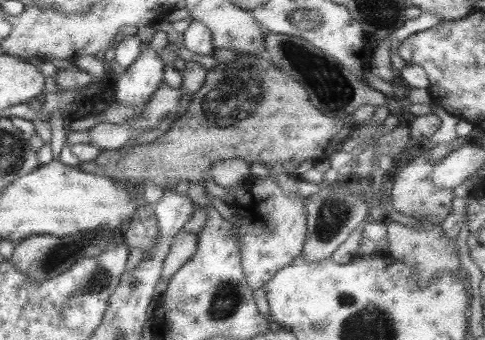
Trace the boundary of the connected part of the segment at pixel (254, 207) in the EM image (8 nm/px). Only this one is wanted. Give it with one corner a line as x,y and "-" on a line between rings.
266,175
265,177
256,177
256,179
252,179
252,183
248,181
245,183
246,179
240,184
236,186
232,186
226,188
226,199
228,202
225,204
228,207
232,207
234,209
234,223
230,223
229,226
229,233
231,237
235,240
237,244
237,253
240,255
240,267
242,267
242,273
244,273
244,279
246,279
246,285
250,287
250,289
258,289
258,287
264,287
265,283
276,273
276,271
280,271
280,268
286,267
288,263
290,263
295,257
300,256
302,245
305,241
306,231
307,231
307,224
305,223
305,211
304,211
304,202
302,196
298,196
296,192
294,192
291,188
287,190
282,190
278,183
273,179
273,175

